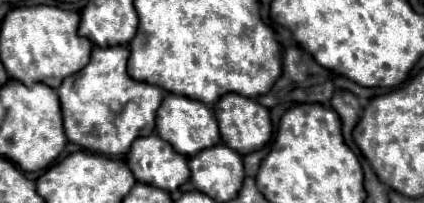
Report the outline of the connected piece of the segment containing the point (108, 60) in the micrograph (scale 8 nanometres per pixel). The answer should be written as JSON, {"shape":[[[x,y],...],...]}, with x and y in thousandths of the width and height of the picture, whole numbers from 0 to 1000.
{"shape":[[[224,232],[215,300],[186,350],[149,389],[134,438],[153,665],[163,695],[243,764],[295,764],[314,685],[361,655],[366,547],[384,488],[380,429],[351,429],[300,369],[304,232]]]}

